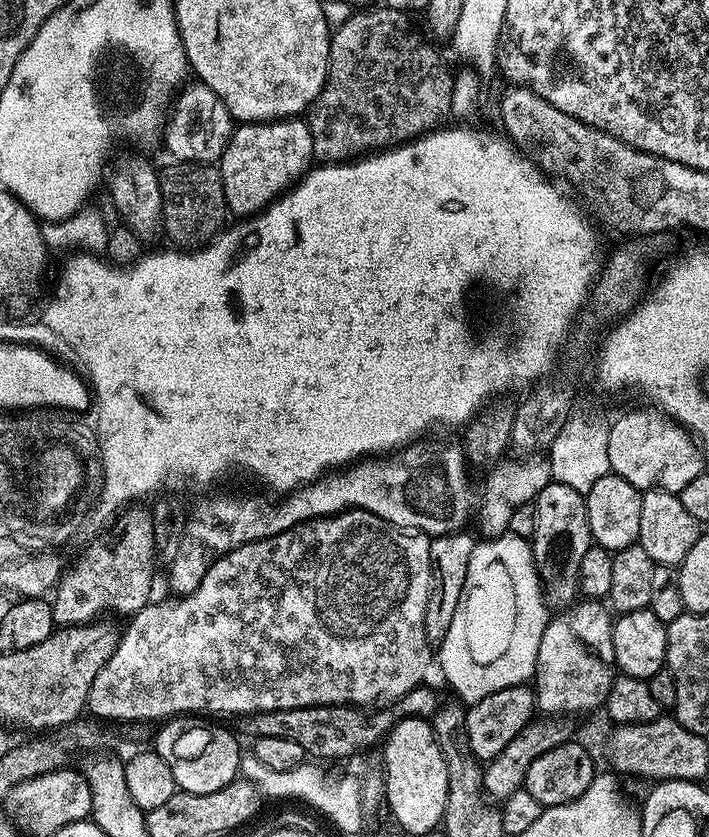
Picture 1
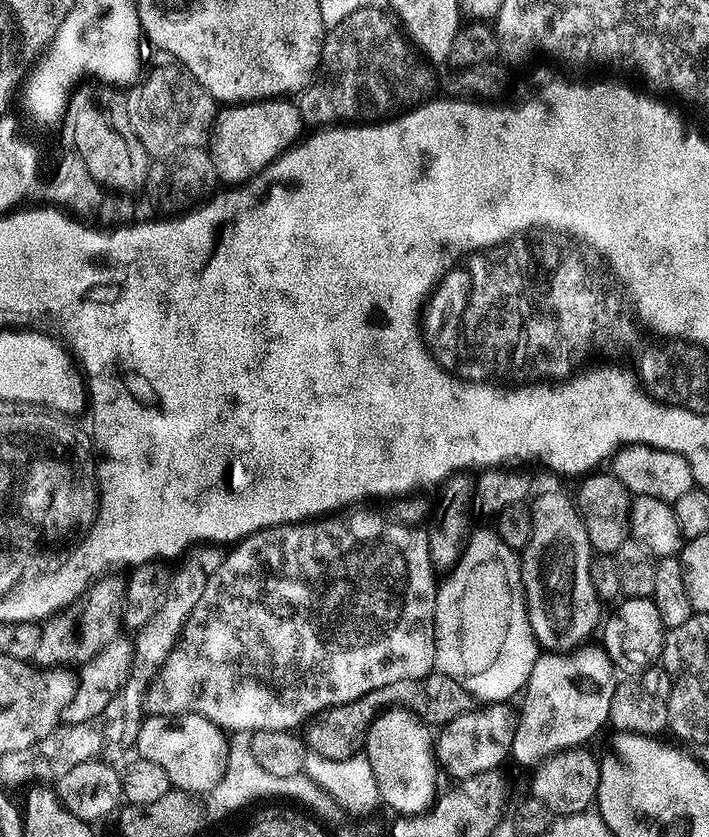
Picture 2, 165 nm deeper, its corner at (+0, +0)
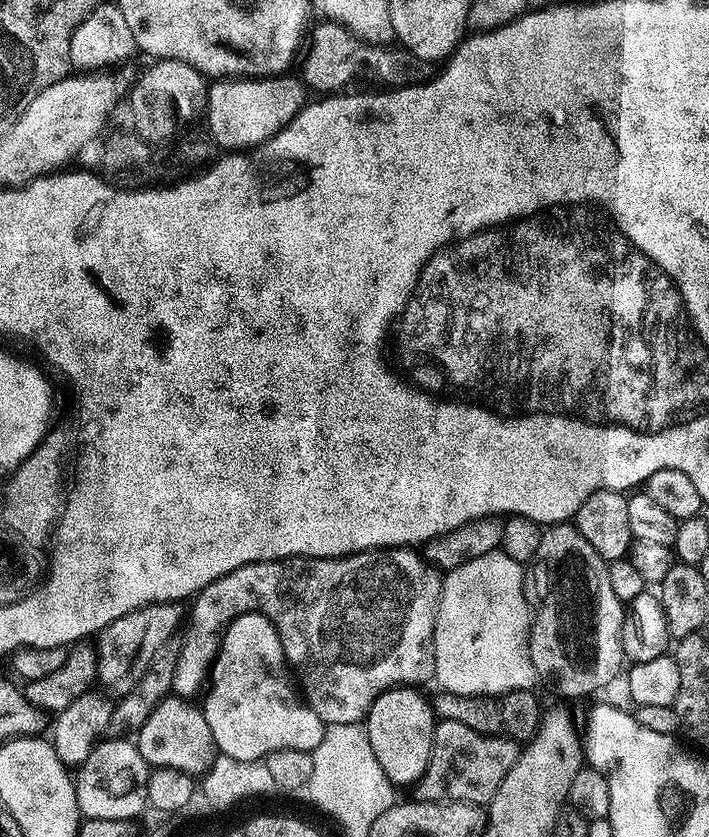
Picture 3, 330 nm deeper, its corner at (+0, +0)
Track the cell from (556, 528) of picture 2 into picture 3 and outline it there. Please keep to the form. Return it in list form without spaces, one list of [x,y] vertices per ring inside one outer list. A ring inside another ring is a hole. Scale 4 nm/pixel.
[[[565,522],[545,527],[542,542],[538,542],[538,554],[530,565],[530,604],[534,611],[532,631],[528,633],[530,658],[536,667],[537,677],[549,680],[564,696],[588,696],[604,688],[625,667],[622,650],[622,630],[626,606],[610,587],[608,565],[582,538],[575,523]]]

